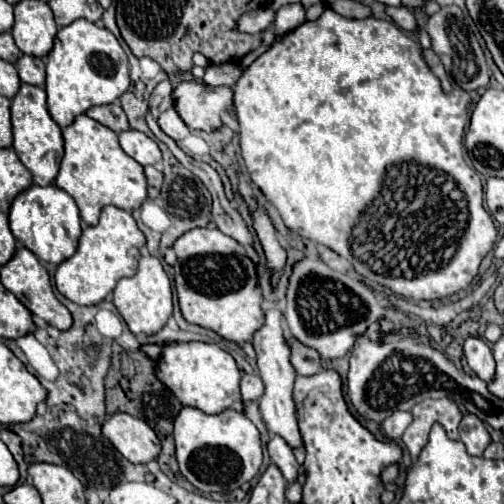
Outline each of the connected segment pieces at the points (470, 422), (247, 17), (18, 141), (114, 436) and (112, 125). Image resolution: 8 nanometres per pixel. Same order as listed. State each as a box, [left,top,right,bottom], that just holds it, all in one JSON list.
[[458,412,490,456],[238,8,274,34],[12,84,62,186],[102,412,160,464],[86,102,128,134]]

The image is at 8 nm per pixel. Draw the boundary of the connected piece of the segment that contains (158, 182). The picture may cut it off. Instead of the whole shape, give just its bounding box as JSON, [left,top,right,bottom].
[144,166,162,198]

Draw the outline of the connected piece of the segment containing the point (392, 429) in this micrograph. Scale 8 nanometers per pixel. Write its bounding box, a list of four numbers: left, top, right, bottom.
[382,410,412,440]

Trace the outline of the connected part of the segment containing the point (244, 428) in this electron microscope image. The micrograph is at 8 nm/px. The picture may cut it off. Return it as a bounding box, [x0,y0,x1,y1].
[174,408,262,492]

